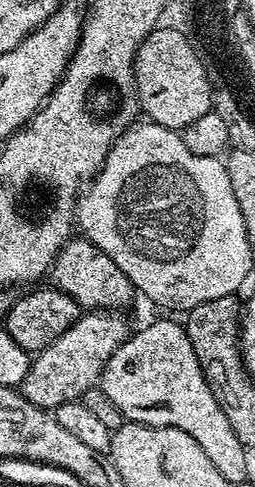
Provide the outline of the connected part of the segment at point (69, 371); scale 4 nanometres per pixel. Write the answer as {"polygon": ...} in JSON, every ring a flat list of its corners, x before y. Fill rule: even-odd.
{"polygon":[[90,310,79,315,77,322,60,334,31,359,30,369,22,379,20,391,28,402,52,410,64,402,81,400,89,388,102,379,102,371,112,354,130,335,131,325,126,325,122,314,110,310]]}

